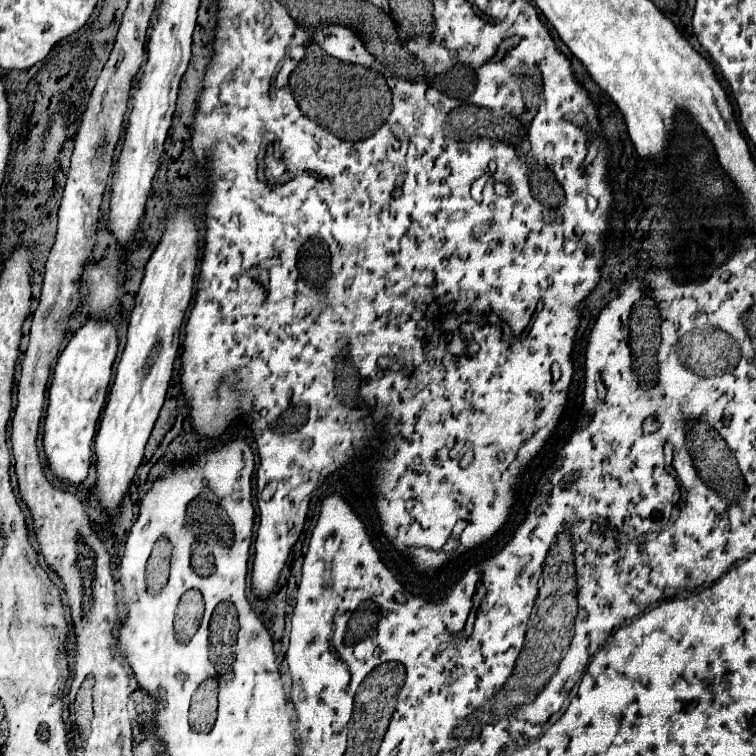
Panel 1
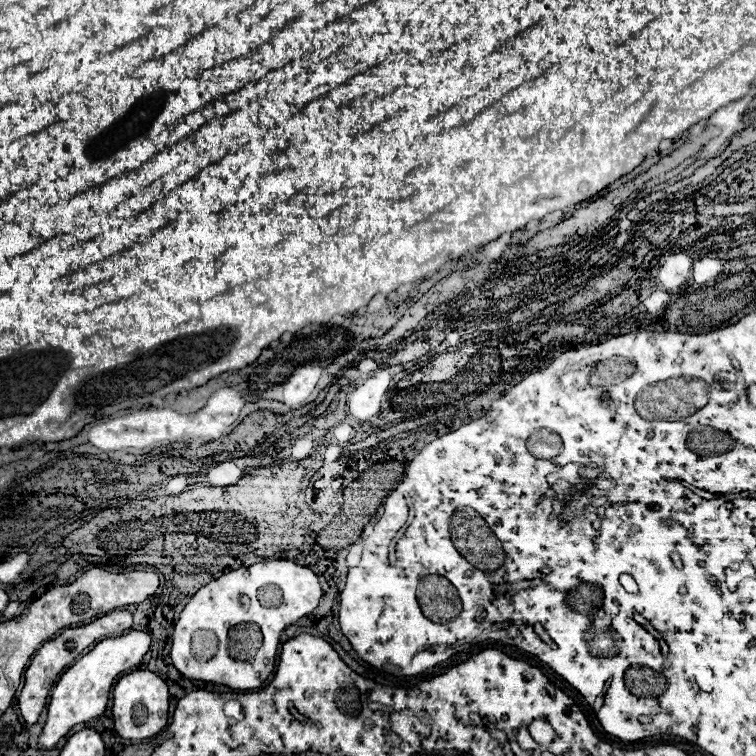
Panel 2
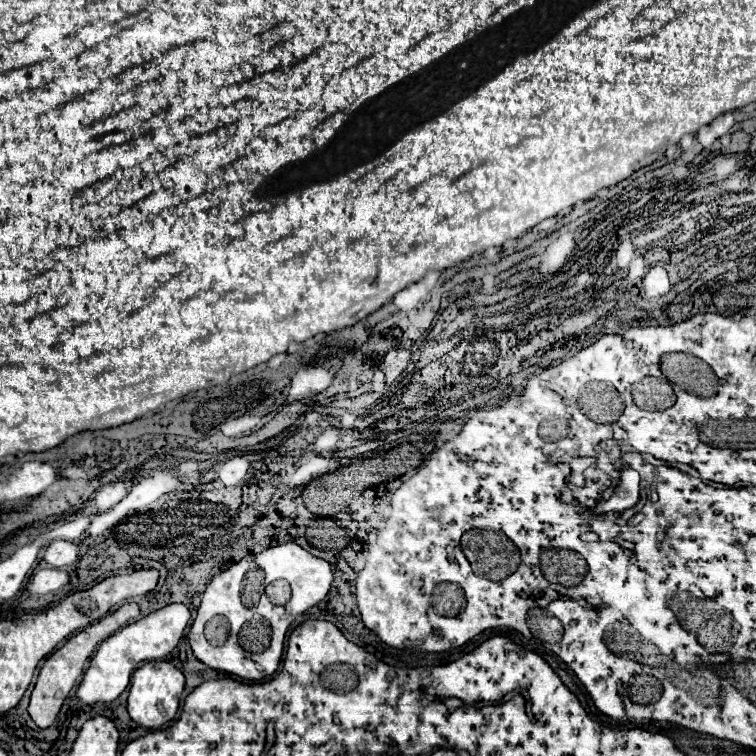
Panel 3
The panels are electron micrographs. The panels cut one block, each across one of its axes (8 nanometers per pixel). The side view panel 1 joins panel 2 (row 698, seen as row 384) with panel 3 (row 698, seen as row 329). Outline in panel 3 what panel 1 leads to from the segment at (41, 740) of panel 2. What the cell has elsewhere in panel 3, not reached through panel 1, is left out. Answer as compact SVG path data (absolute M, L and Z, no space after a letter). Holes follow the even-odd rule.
M174 602L156 612L150 612L148 616L140 618L138 622L128 624L114 636L106 638L90 660L90 666L78 686L78 698L86 704L116 700L130 684L130 676L136 670L138 662L160 660L160 658L168 656L180 644L184 630L188 626L188 620L190 620L190 608L182 602Z

